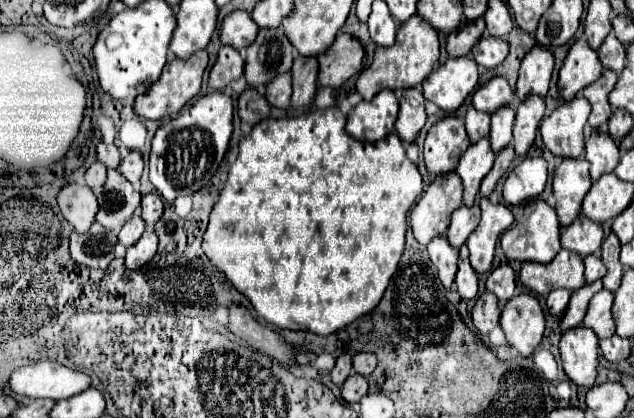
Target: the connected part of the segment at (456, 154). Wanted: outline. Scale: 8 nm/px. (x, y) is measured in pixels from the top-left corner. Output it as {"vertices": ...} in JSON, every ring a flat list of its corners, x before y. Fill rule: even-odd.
{"vertices":[[446,117,438,121,426,137,424,161,430,175,444,175,456,169,460,155,470,147,470,139,464,129,464,121,458,117]]}

